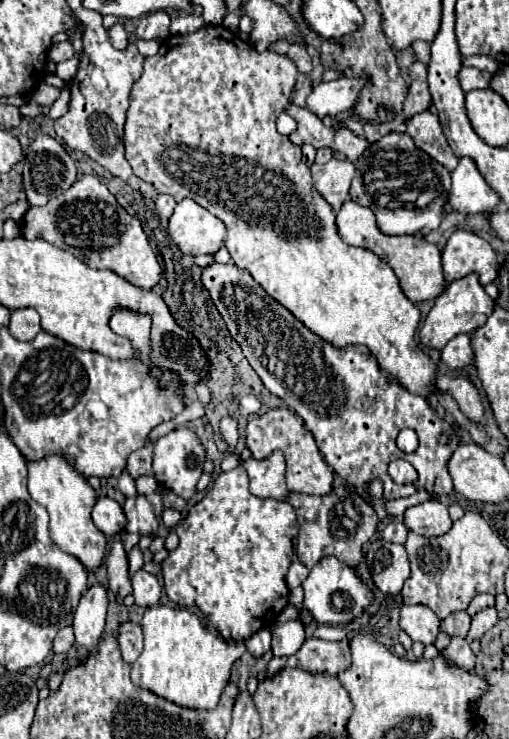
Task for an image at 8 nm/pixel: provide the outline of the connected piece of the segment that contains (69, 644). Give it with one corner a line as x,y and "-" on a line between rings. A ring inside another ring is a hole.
64,627
58,631
56,639
54,639
54,653
68,653
70,649
74,647
74,633
72,633
72,627

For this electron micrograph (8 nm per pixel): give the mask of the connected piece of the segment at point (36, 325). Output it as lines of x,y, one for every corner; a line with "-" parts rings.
28,307
28,309
14,309
12,311
8,331
18,341
32,341
40,329
42,329
40,315
36,313
36,309

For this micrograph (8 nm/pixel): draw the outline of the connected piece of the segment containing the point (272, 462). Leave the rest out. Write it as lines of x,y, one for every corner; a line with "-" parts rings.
274,451
264,459
241,459
232,454
226,457
221,463
221,470
229,471
237,465
244,465
250,477
250,493
256,497
264,497
264,499
274,499
274,501
286,501
290,491
286,489
286,479
284,479
284,471
286,471
286,461
284,461
284,453
282,451

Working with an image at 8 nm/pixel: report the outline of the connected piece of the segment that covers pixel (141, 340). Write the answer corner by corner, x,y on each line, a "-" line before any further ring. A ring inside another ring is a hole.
118,309
112,319
110,327
114,333
120,333
122,337
128,337
132,345
136,345
140,359
146,363
148,361
148,349
150,349
150,317
132,313
128,309

